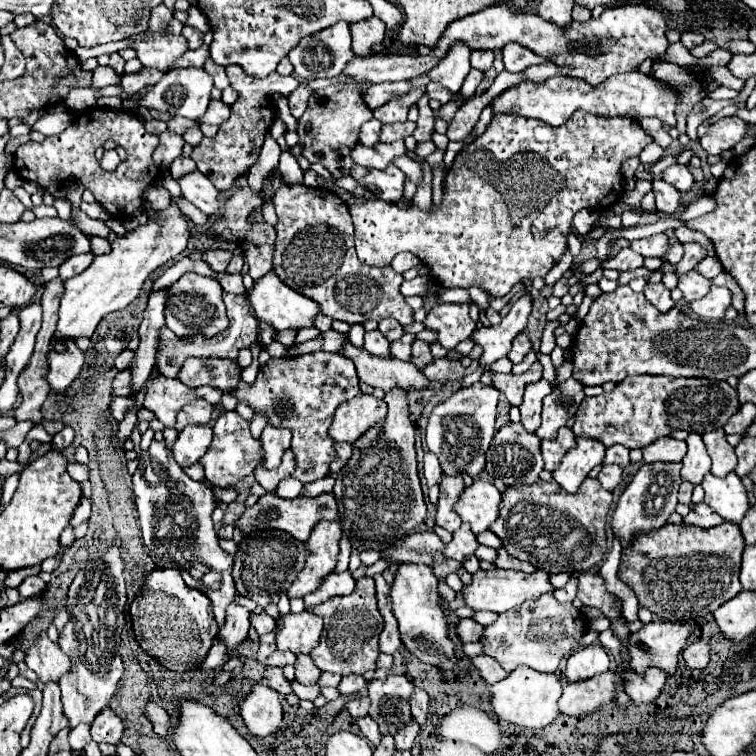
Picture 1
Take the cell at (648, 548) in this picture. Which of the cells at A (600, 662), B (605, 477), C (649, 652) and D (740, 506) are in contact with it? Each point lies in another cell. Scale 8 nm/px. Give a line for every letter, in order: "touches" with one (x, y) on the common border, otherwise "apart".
A: apart
B: apart
C: touches (677, 621)
D: touches (731, 522)

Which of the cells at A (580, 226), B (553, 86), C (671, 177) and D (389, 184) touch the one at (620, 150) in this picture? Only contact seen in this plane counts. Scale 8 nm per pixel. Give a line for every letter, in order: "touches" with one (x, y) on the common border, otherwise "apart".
A: touches (580, 210)
B: touches (568, 119)
C: apart
D: touches (382, 200)

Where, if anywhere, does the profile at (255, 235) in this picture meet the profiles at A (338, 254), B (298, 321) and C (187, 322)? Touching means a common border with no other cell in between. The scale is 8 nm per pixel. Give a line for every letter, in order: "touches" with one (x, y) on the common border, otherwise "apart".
A: touches (274, 249)
B: touches (264, 275)
C: apart

